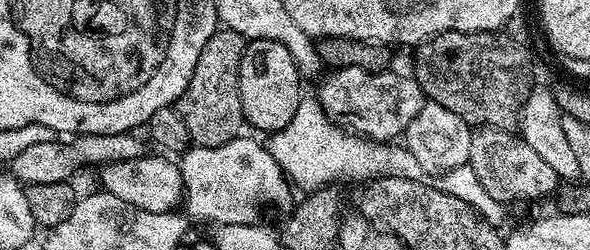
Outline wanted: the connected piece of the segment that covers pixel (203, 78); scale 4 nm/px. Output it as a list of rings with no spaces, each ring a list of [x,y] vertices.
[[[218,28],[210,40],[206,40],[198,64],[194,64],[190,84],[186,84],[182,96],[174,103],[174,109],[186,124],[189,139],[197,146],[218,148],[230,144],[230,140],[241,137],[243,130],[240,129],[245,129],[240,95],[240,69],[245,45],[246,39],[238,32]]]

